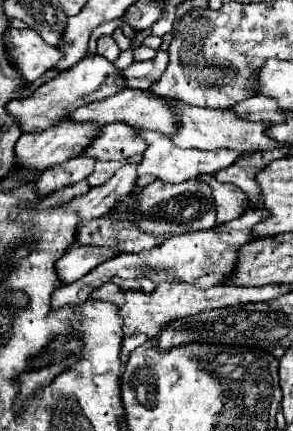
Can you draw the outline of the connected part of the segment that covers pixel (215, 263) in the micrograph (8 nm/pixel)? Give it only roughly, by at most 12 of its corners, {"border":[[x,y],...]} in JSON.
{"border":[[267,212],[117,254],[59,286],[51,308],[85,302],[113,276],[155,286],[221,284]]}

